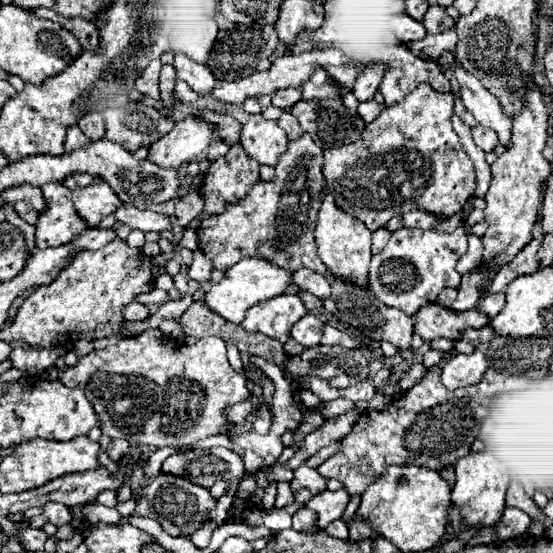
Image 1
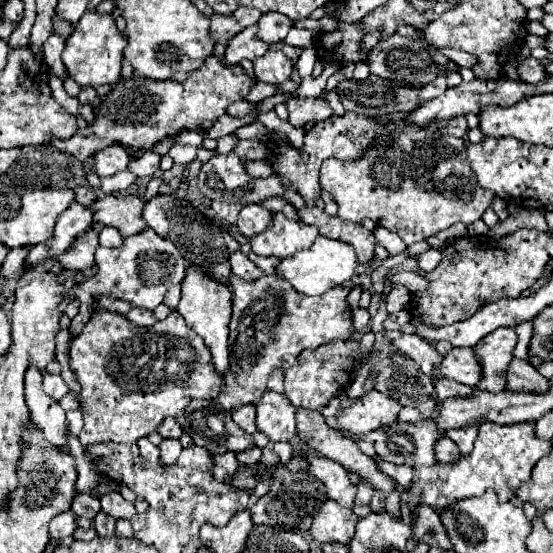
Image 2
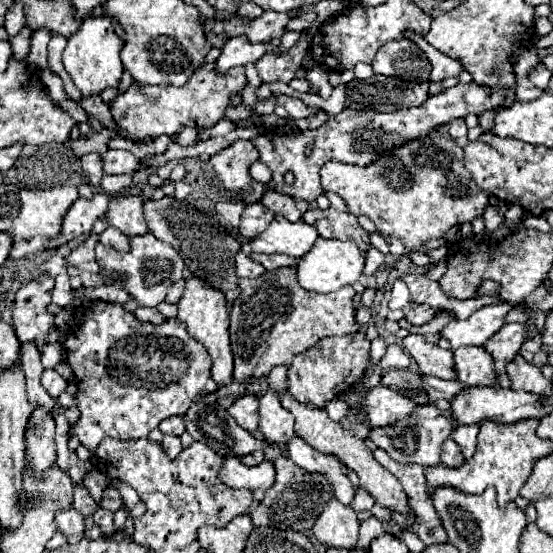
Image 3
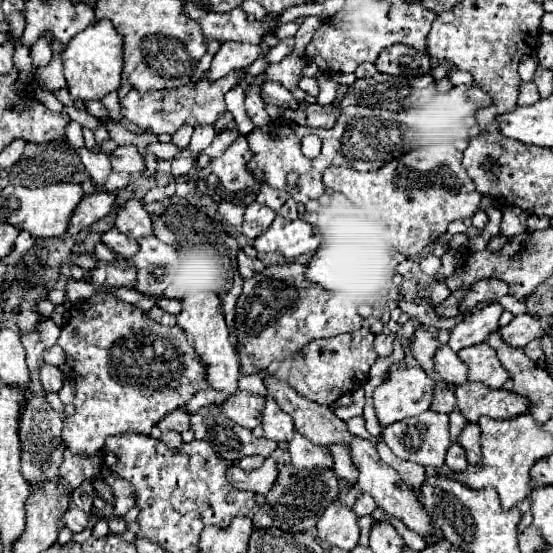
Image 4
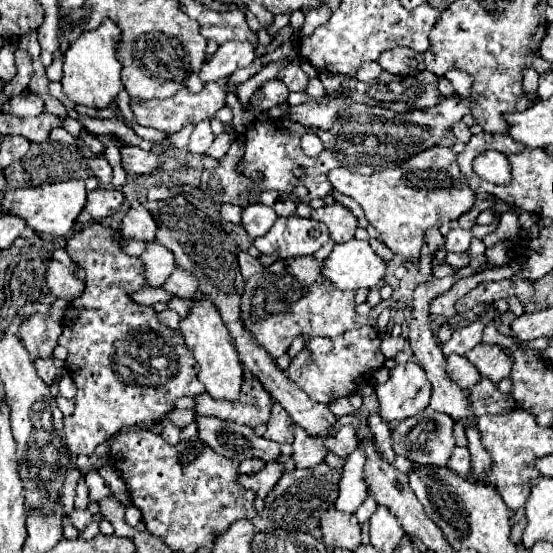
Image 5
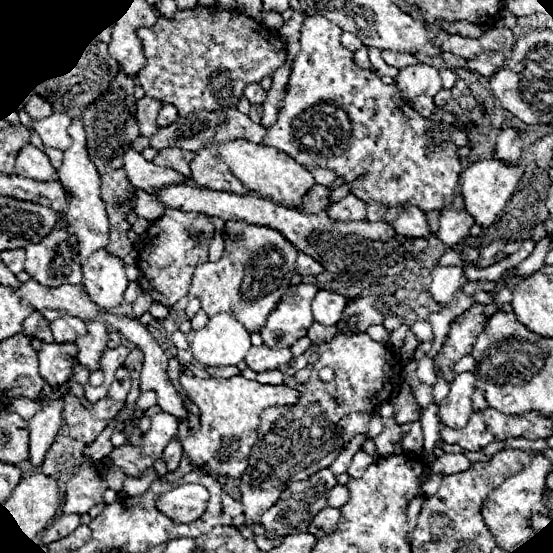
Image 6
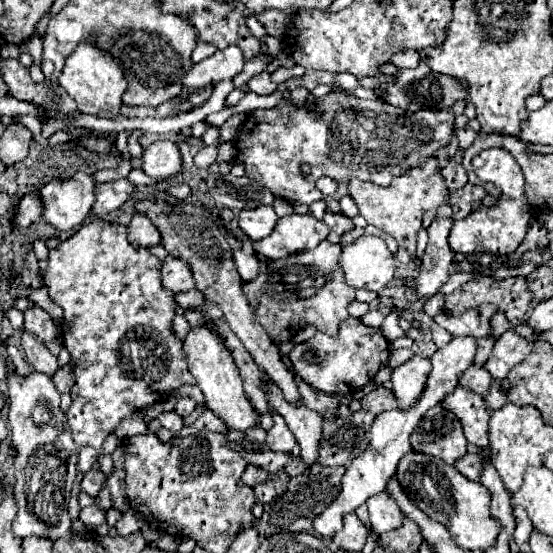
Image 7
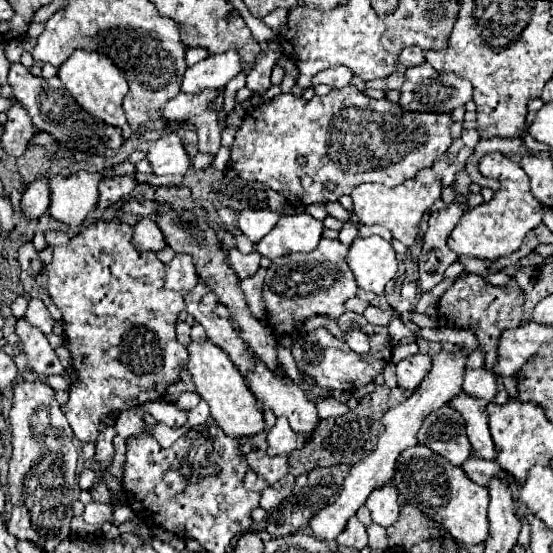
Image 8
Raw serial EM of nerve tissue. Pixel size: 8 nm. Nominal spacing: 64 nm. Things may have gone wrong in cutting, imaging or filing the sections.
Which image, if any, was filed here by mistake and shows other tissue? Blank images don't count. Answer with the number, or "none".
none

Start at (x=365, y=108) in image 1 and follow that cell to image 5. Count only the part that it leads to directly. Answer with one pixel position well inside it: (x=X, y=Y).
(x=182, y=418)

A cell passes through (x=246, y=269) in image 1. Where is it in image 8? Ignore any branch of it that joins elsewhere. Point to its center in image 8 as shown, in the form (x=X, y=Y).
(x=373, y=261)

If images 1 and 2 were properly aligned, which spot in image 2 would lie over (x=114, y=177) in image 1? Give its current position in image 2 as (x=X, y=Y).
(x=427, y=394)

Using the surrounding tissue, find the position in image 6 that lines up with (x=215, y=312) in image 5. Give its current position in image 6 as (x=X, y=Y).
(x=299, y=209)

